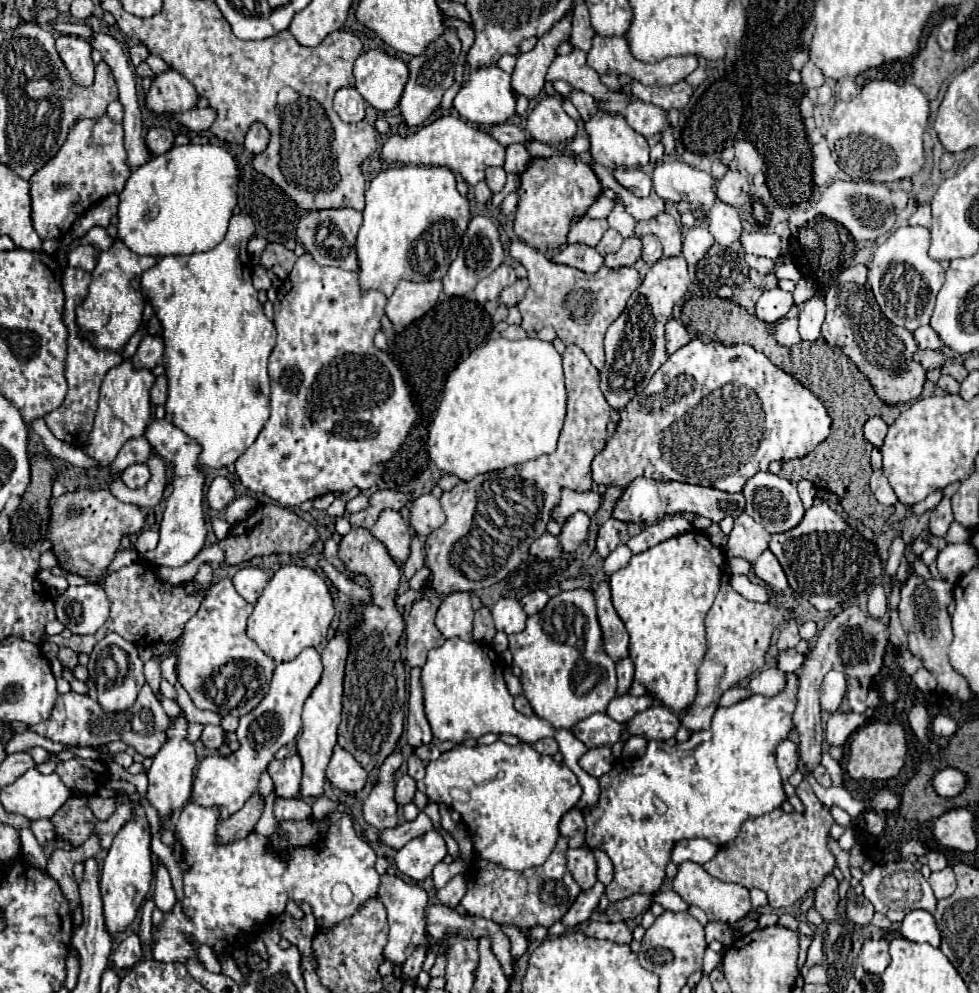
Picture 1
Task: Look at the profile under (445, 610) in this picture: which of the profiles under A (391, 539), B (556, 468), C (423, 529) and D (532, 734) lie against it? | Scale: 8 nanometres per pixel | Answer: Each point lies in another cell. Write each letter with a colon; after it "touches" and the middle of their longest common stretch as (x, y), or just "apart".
A: apart
B: touches (457, 591)
C: apart
D: touches (460, 638)

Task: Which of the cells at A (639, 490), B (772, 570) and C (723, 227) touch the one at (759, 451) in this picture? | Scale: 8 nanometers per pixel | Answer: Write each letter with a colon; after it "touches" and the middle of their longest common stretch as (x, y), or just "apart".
A: touches (682, 482)
B: apart
C: apart

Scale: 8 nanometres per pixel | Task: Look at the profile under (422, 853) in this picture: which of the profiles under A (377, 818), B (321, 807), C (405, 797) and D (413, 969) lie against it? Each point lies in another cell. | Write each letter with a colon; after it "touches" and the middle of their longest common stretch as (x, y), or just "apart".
A: apart
B: apart
C: apart
D: apart

